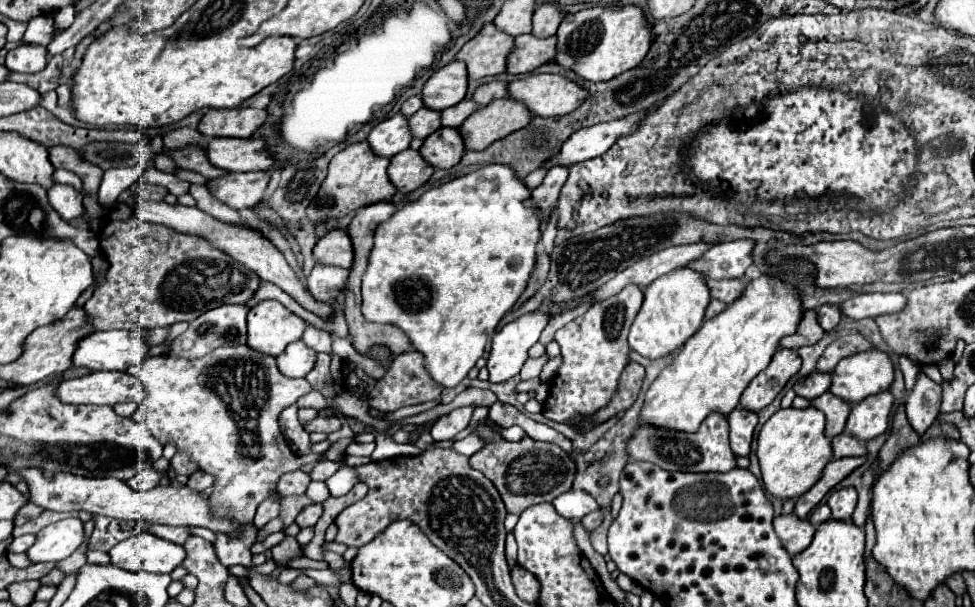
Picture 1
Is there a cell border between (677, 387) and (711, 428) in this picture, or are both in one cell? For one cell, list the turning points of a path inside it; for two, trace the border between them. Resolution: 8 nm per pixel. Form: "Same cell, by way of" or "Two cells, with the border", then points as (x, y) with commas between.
Two cells, with the border (639, 425), (694, 434), (698, 432), (700, 425), (710, 413), (718, 412), (727, 416)

